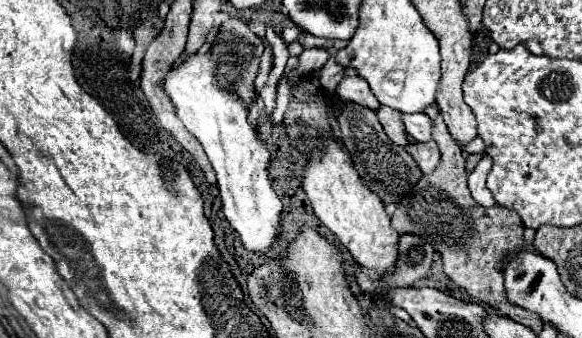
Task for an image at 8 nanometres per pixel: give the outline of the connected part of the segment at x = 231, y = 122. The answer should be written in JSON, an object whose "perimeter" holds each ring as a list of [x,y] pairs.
{"perimeter":[[[209,47],[201,55],[191,55],[185,63],[171,67],[163,81],[165,93],[171,97],[177,117],[203,145],[215,173],[223,199],[223,213],[229,225],[239,233],[243,247],[251,253],[267,253],[281,233],[281,199],[271,189],[267,177],[269,149],[247,121],[249,111],[237,93],[217,87],[213,79],[217,63],[209,57]]]}

